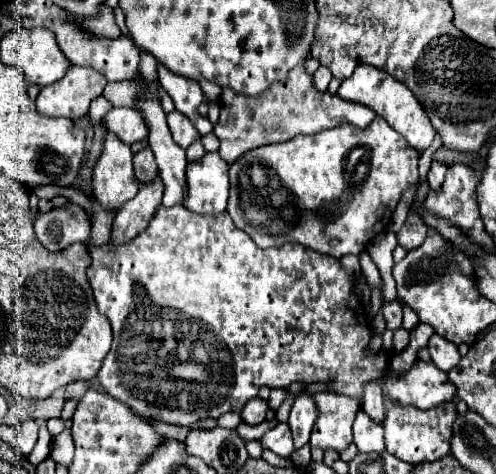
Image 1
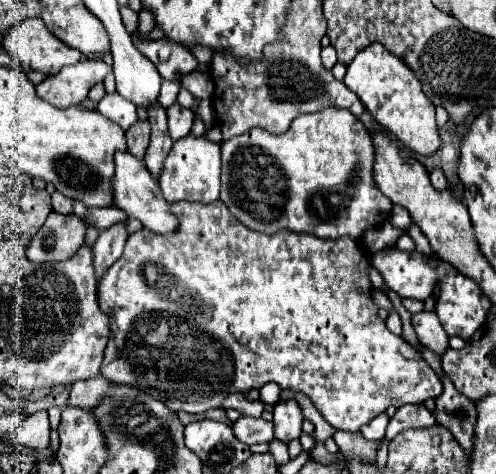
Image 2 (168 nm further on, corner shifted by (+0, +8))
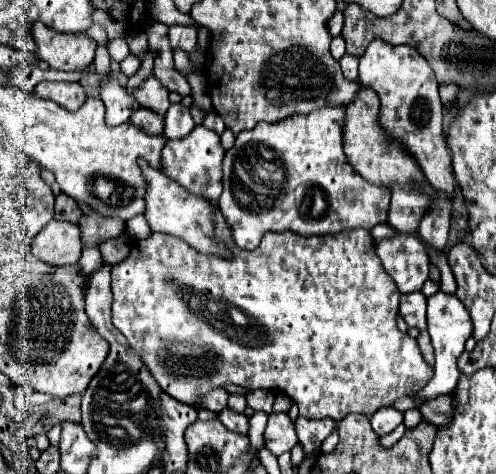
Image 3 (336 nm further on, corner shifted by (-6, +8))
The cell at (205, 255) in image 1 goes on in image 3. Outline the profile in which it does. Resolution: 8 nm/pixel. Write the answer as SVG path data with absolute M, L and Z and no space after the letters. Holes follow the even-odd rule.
M215 206L213 208L213 222L215 222L215 238L219 244L227 246L231 250L231 258L223 258L217 254L201 254L195 252L187 242L175 240L171 236L153 232L145 240L137 240L129 252L129 256L113 266L113 326L121 330L121 334L127 338L129 346L135 350L135 354L143 360L145 368L151 372L151 376L157 380L157 384L173 398L185 404L197 404L211 388L223 388L227 384L247 388L247 390L283 390L289 398L293 398L299 406L299 416L303 418L333 418L335 422L343 420L347 414L365 414L371 416L379 408L391 406L399 398L413 398L419 390L423 390L429 380L433 378L433 366L429 366L419 352L419 346L413 338L409 338L405 332L401 332L395 324L395 316L399 310L399 290L395 288L395 282L391 276L387 276L383 264L379 264L379 258L375 254L375 248L371 248L371 234L359 230L347 230L339 234L321 234L321 236L299 236L295 232L265 232L261 244L247 252L241 250L231 234L231 226L227 224L223 212ZM183 358L193 358L189 364L191 374L181 376L179 368L183 366Z

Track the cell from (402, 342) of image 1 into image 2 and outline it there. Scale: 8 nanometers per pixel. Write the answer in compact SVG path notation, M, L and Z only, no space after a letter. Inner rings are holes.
M423 348L421 356L425 358L427 364L431 364L431 368L441 376L441 382L443 382L443 392L441 392L441 396L435 398L435 410L433 410L437 424L445 426L465 452L471 452L473 426L477 422L477 412L475 412L473 400L469 400L467 396L463 396L455 390L453 382L445 376L445 372L441 368L441 356L429 352L429 348Z

